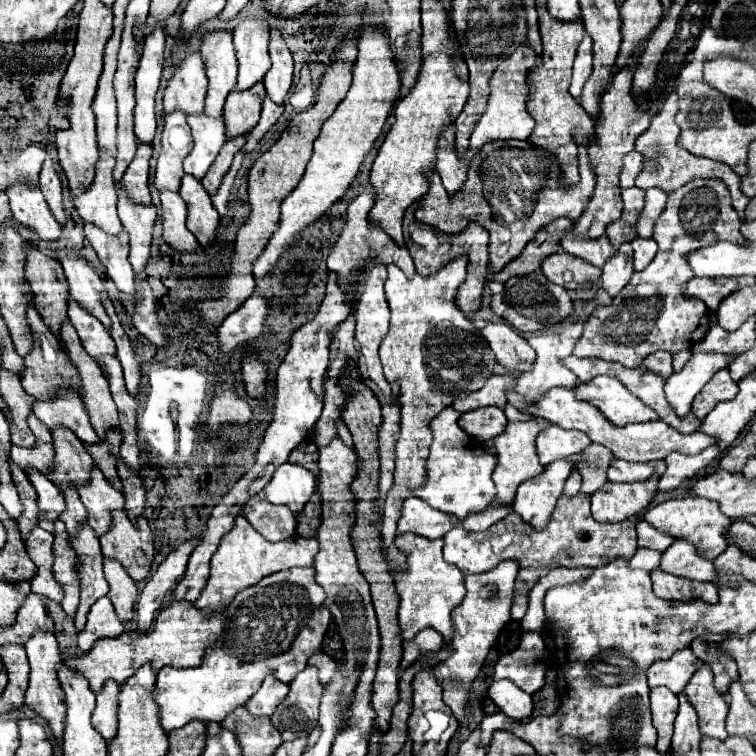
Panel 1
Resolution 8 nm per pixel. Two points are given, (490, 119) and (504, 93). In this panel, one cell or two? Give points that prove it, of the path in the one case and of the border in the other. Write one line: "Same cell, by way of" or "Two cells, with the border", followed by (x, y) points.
Same cell, by way of (495, 106)

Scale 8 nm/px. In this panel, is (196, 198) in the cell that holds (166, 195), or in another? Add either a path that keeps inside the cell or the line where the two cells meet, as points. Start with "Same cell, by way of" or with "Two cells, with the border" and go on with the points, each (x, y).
Two cells, with the border (178, 191), (181, 198), (187, 203), (187, 226), (198, 240), (198, 245)

